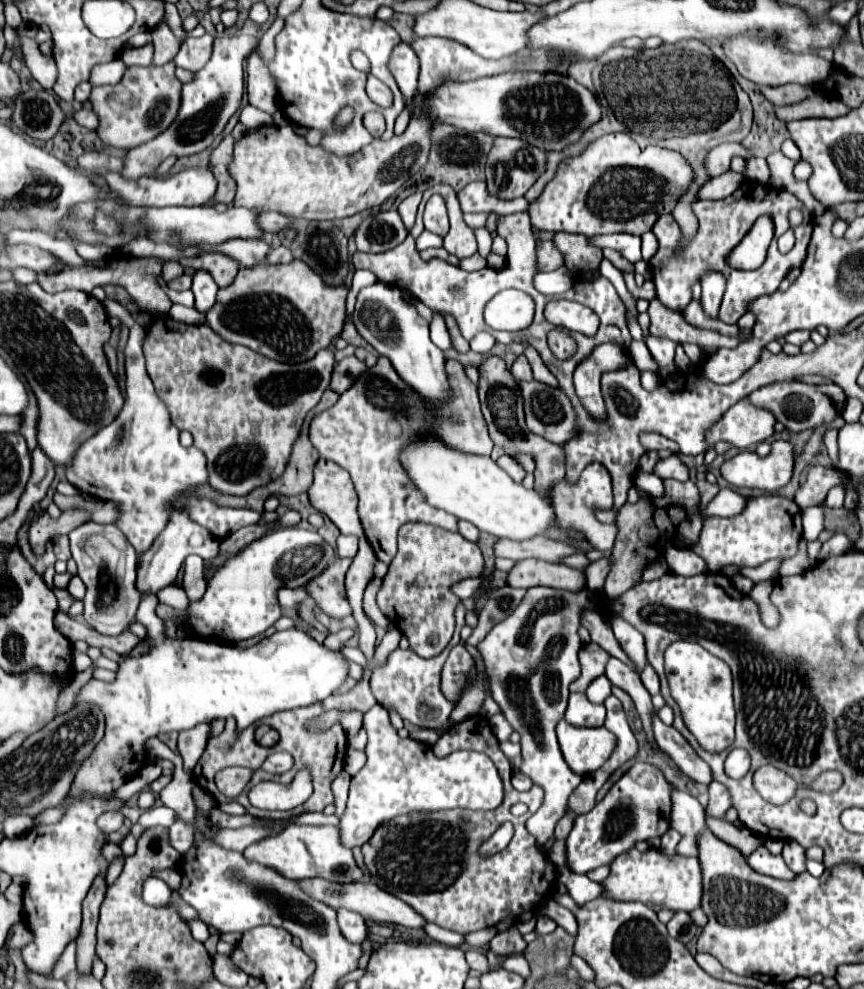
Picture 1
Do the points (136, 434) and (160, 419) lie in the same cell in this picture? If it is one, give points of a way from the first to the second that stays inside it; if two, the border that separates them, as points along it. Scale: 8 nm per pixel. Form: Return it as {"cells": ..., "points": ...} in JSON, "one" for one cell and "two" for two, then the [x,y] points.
{"cells":"one","points":[[147,425]]}

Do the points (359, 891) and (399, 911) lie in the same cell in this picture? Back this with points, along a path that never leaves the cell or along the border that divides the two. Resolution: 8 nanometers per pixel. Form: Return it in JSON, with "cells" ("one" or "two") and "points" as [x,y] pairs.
{"cells":"one","points":[[379,903]]}

